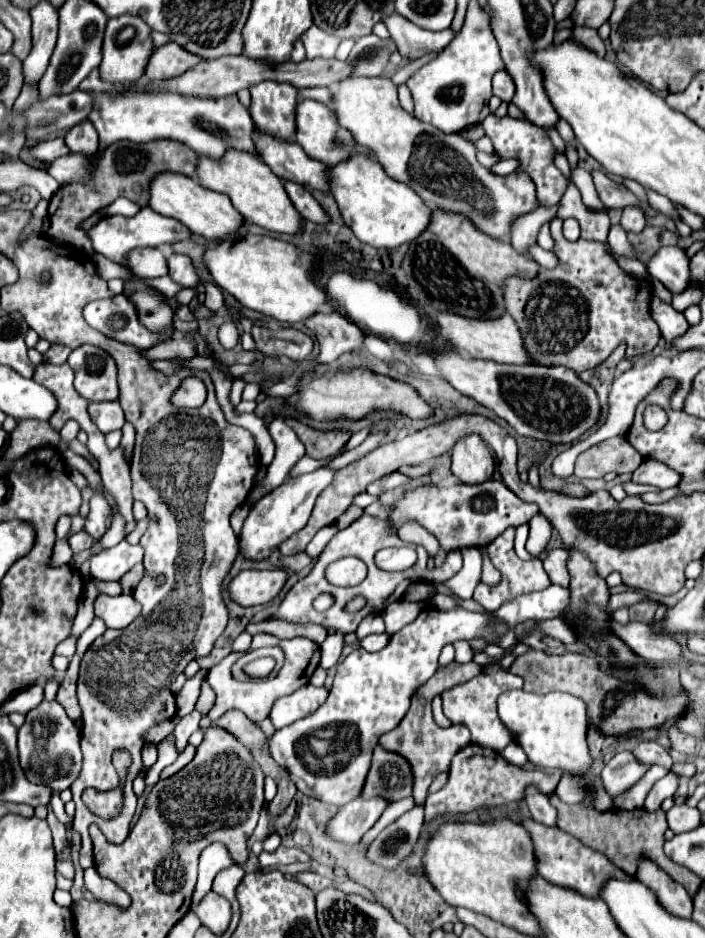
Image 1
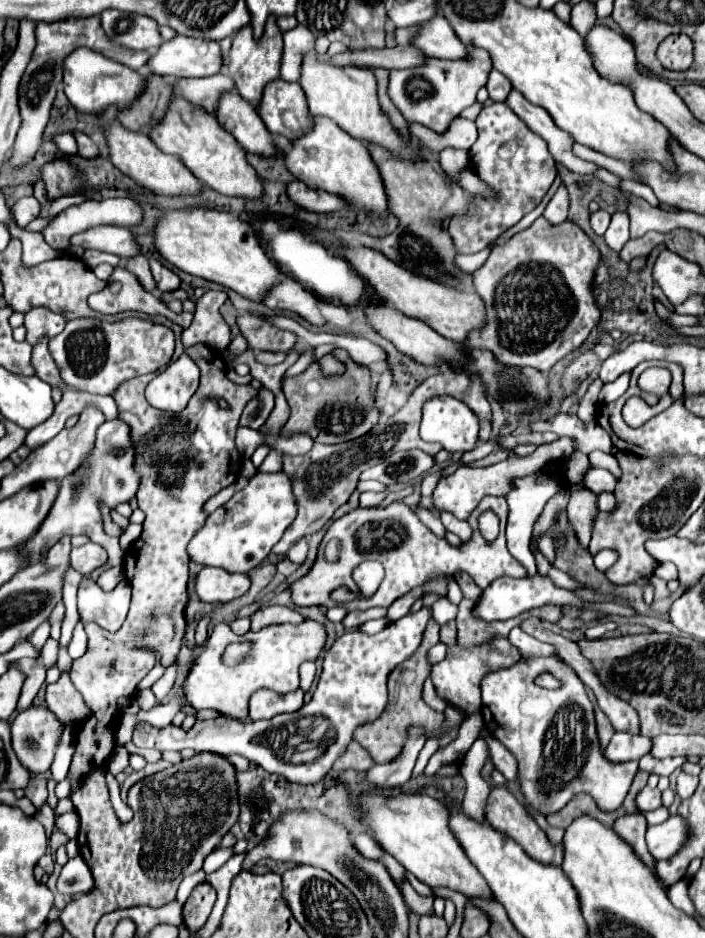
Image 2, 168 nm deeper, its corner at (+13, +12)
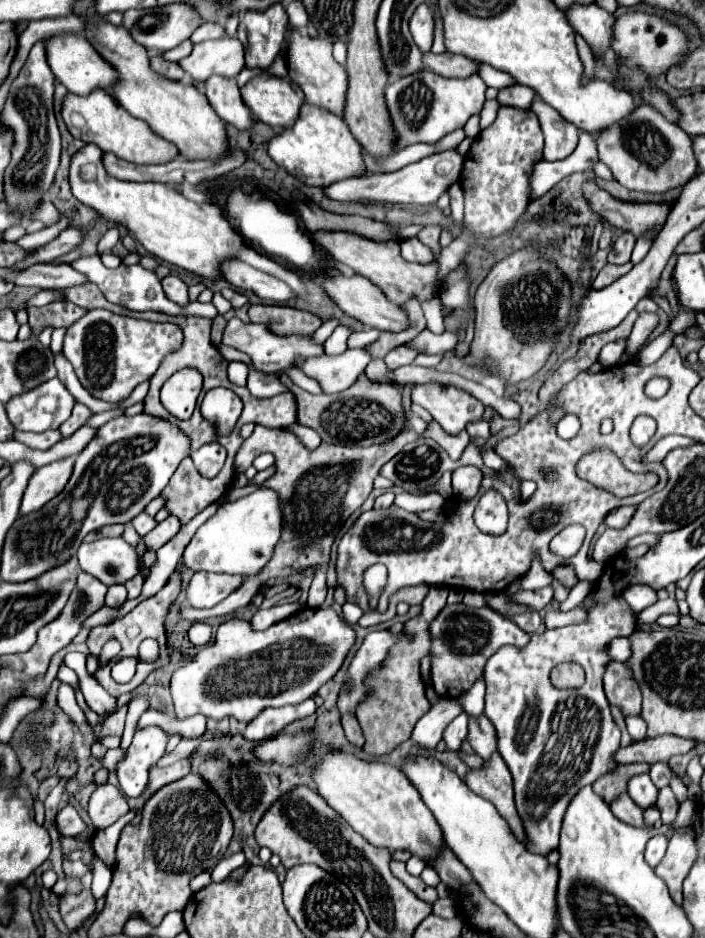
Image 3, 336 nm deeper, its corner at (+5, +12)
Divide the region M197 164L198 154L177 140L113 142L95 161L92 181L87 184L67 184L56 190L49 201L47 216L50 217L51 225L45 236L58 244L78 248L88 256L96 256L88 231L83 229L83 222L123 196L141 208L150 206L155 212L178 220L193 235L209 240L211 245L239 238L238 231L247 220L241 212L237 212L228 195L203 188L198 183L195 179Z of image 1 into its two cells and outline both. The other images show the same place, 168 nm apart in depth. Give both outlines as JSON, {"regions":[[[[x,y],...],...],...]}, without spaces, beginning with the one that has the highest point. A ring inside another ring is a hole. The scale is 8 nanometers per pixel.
{"regions":[[[[161,139],[143,143],[131,140],[113,142],[95,161],[92,181],[88,181],[87,184],[67,184],[56,190],[49,201],[47,216],[50,217],[51,225],[45,236],[58,244],[68,244],[78,248],[88,256],[96,256],[88,231],[83,229],[83,222],[86,219],[95,212],[107,208],[121,196],[141,208],[149,206],[150,185],[156,176],[174,172],[195,179],[197,164],[198,154],[177,140]]],[[[174,172],[162,173],[154,178],[150,185],[149,206],[163,216],[178,220],[192,231],[193,235],[209,240],[211,245],[239,238],[238,231],[247,223],[242,213],[234,208],[228,195],[203,188],[197,179]]]]}

